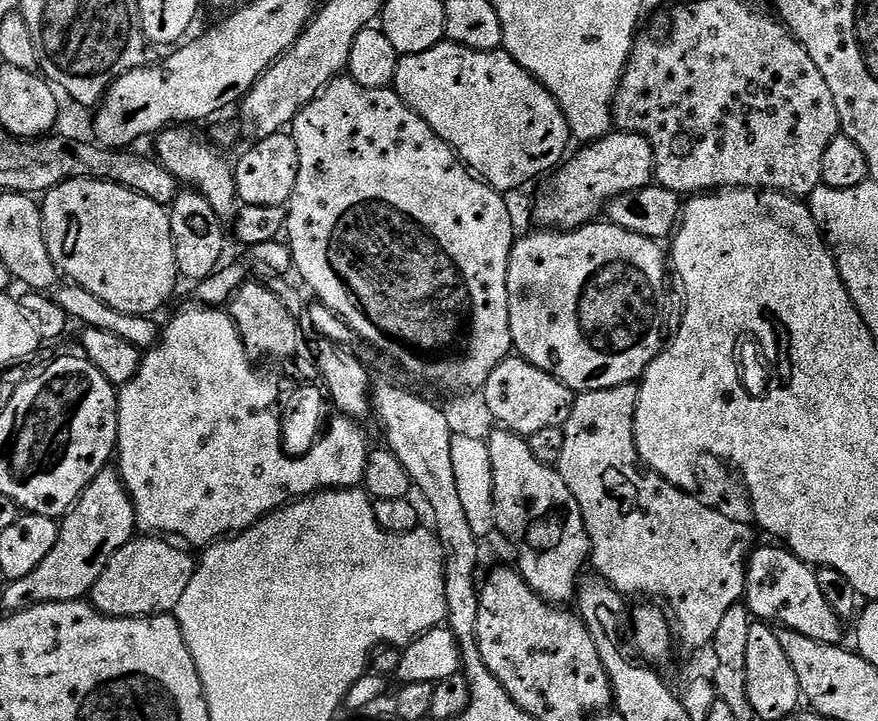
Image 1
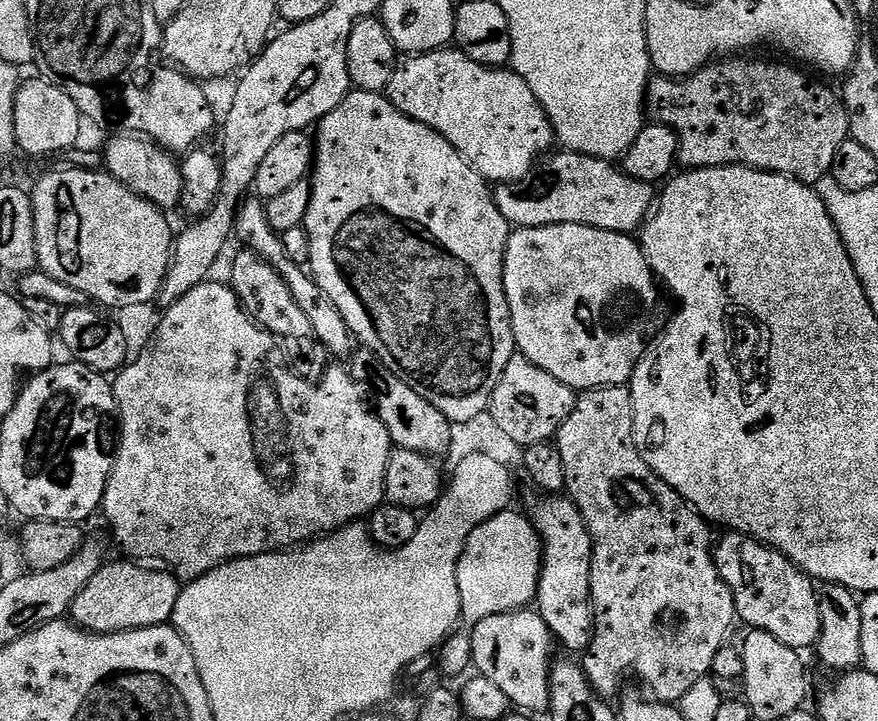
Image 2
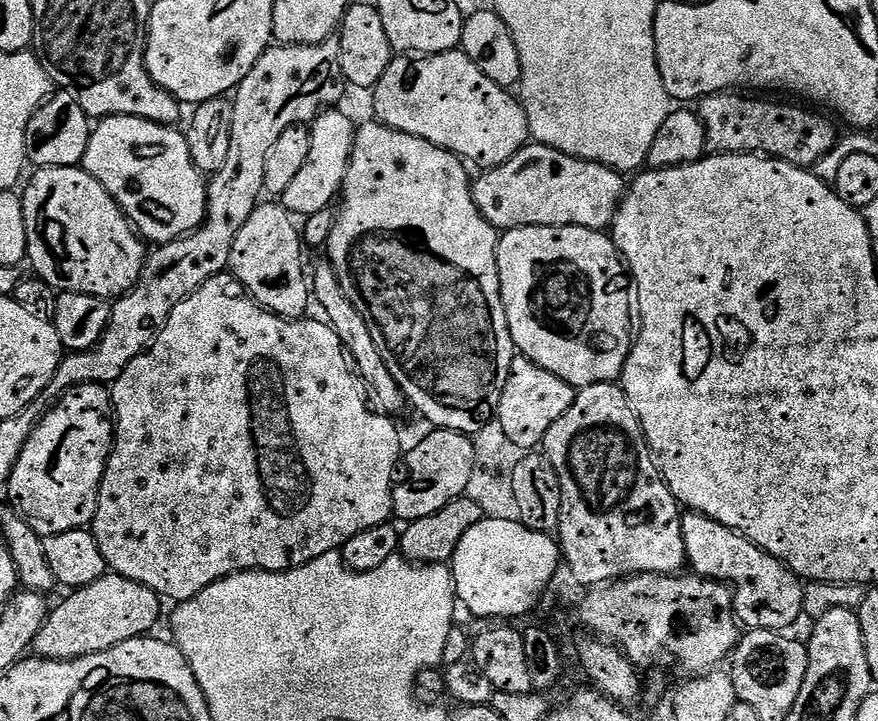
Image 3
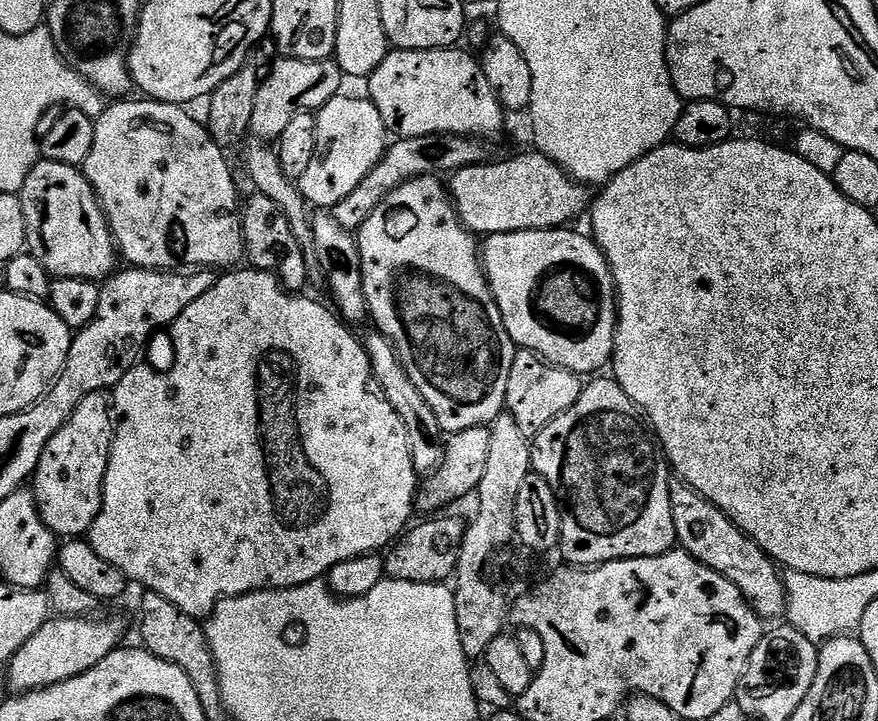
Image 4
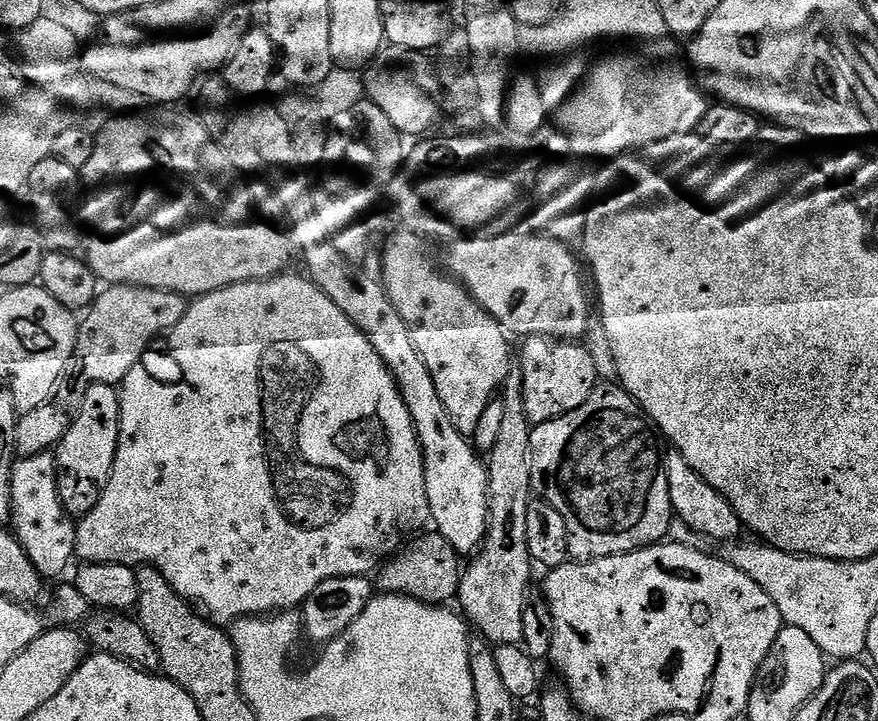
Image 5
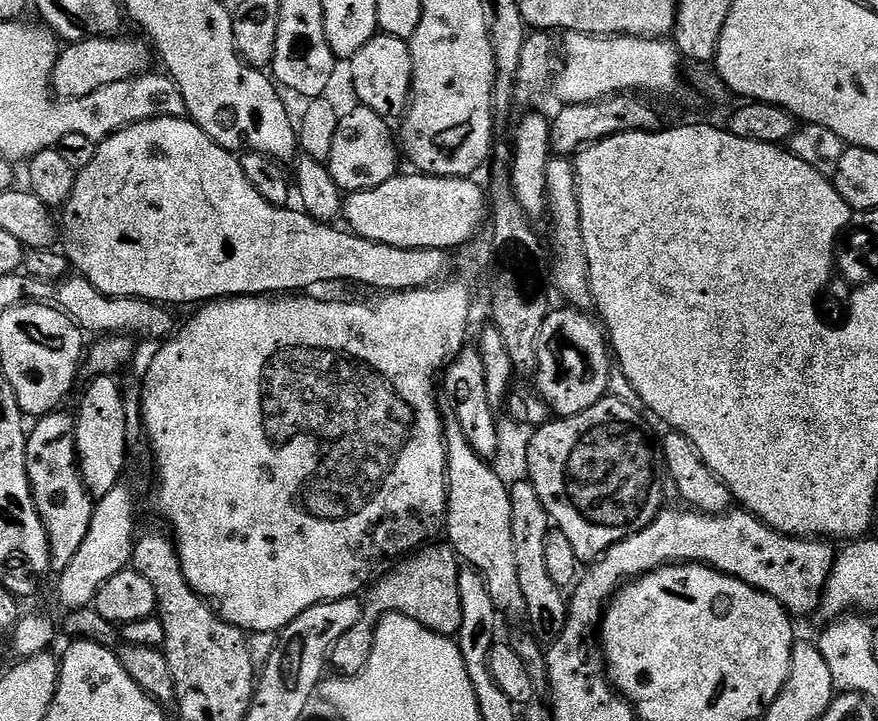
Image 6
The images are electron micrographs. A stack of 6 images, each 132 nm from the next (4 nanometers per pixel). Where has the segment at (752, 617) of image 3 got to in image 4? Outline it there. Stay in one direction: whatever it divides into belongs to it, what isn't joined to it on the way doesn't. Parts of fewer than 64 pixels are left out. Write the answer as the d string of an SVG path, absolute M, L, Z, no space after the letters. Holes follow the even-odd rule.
M683 482L670 483L670 510L674 514L674 530L679 547L689 552L698 562L710 566L710 570L722 574L722 578L734 582L734 586L742 590L742 594L748 599L748 603L758 613L761 620L771 622L779 616L781 619L787 613L787 590L784 587L784 576L781 569L776 561L766 555L726 513L718 510L718 506L714 506L693 490L689 484Z

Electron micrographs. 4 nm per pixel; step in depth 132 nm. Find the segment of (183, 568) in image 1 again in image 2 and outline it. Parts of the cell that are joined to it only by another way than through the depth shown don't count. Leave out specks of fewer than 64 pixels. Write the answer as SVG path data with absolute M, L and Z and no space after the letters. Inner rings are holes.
M128 558L119 559L113 564L101 564L98 574L86 582L82 594L78 594L72 603L71 623L86 632L98 632L102 636L168 624L180 597L181 581L159 567L145 566Z

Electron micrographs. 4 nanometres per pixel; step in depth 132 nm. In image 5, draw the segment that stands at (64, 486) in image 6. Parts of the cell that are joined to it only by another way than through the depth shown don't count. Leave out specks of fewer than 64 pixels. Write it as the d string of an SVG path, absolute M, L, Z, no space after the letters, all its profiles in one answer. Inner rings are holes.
M52 452L20 456L12 465L11 531L20 541L30 562L45 578L60 576L76 554L77 521L68 515L58 494L58 470Z

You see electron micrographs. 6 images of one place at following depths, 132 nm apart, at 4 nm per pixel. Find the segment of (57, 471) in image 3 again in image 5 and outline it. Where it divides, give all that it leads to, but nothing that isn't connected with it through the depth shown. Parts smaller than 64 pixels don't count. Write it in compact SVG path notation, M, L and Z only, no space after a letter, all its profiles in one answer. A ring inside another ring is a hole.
M92 384L86 390L80 413L55 449L58 494L68 515L79 518L90 514L110 482L120 437L120 393L111 384Z

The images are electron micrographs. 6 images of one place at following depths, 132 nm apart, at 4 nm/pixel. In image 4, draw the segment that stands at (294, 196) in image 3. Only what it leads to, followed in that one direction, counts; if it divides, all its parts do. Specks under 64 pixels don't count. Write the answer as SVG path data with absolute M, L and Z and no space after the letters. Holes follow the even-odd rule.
M341 94L323 104L316 112L318 122L318 147L314 150L314 162L298 181L300 193L316 210L331 210L342 198L347 198L362 178L370 174L384 159L388 150L390 133L382 122L382 114L371 99L359 100L356 96Z

